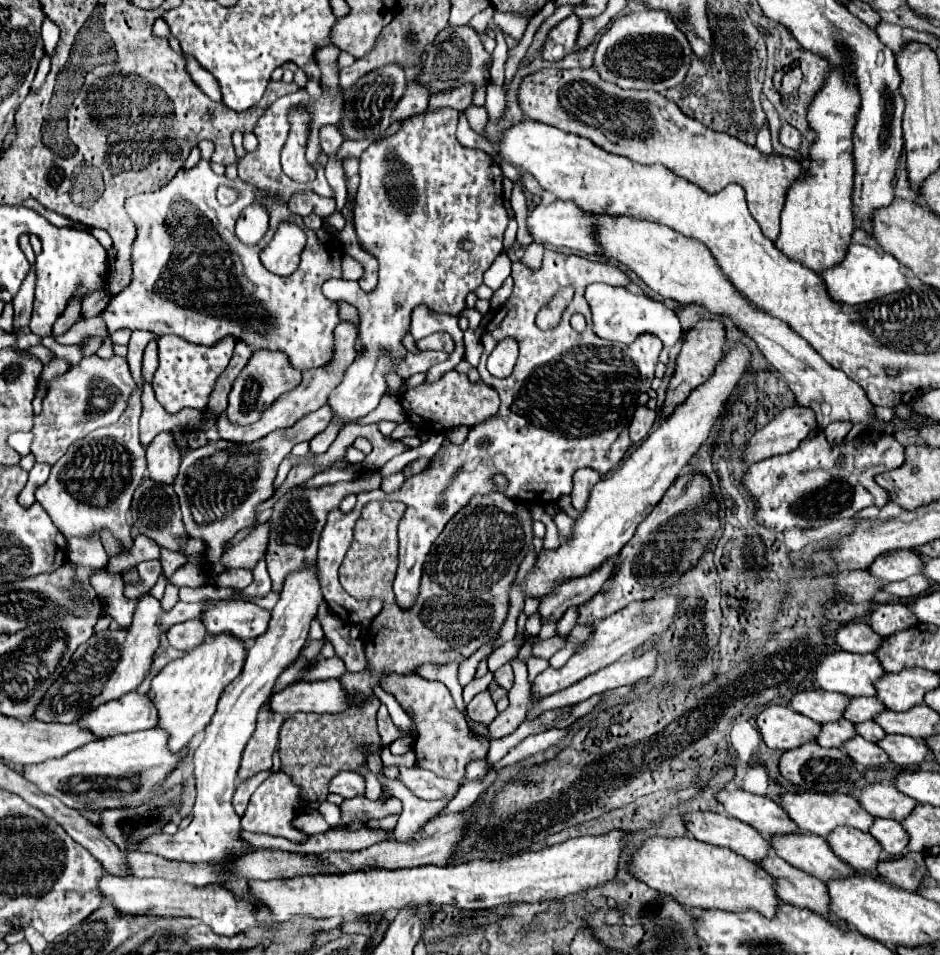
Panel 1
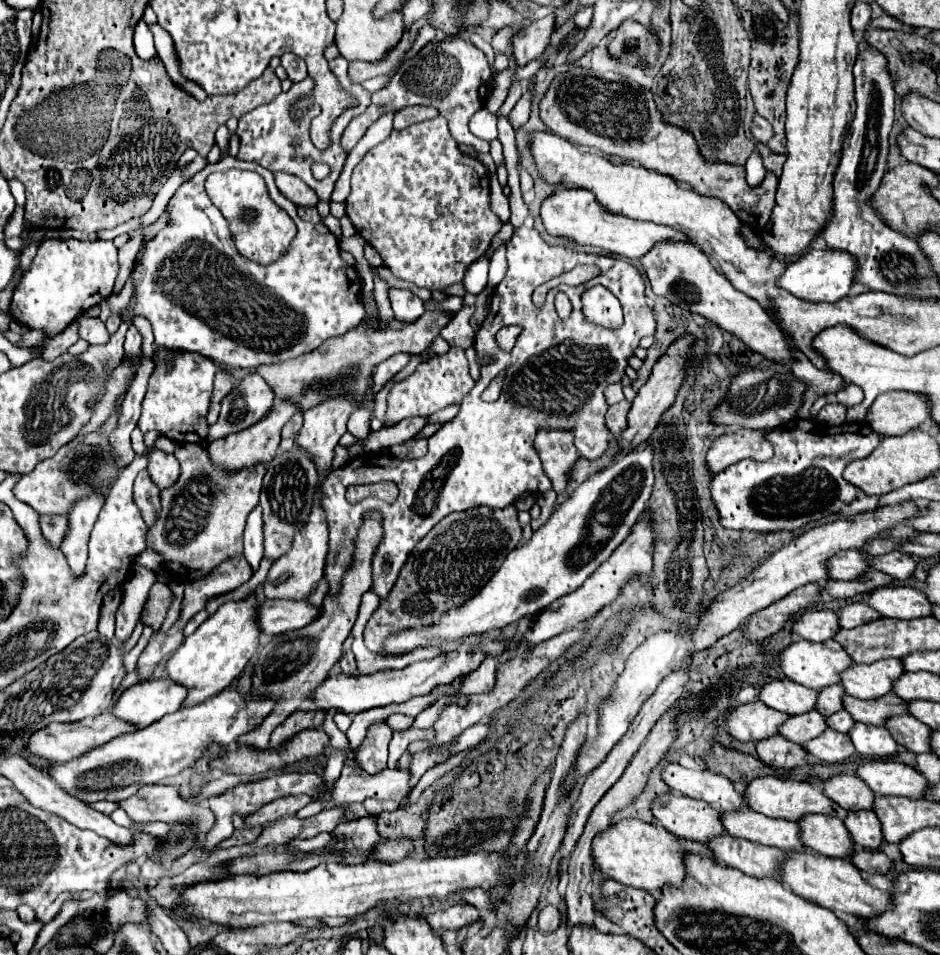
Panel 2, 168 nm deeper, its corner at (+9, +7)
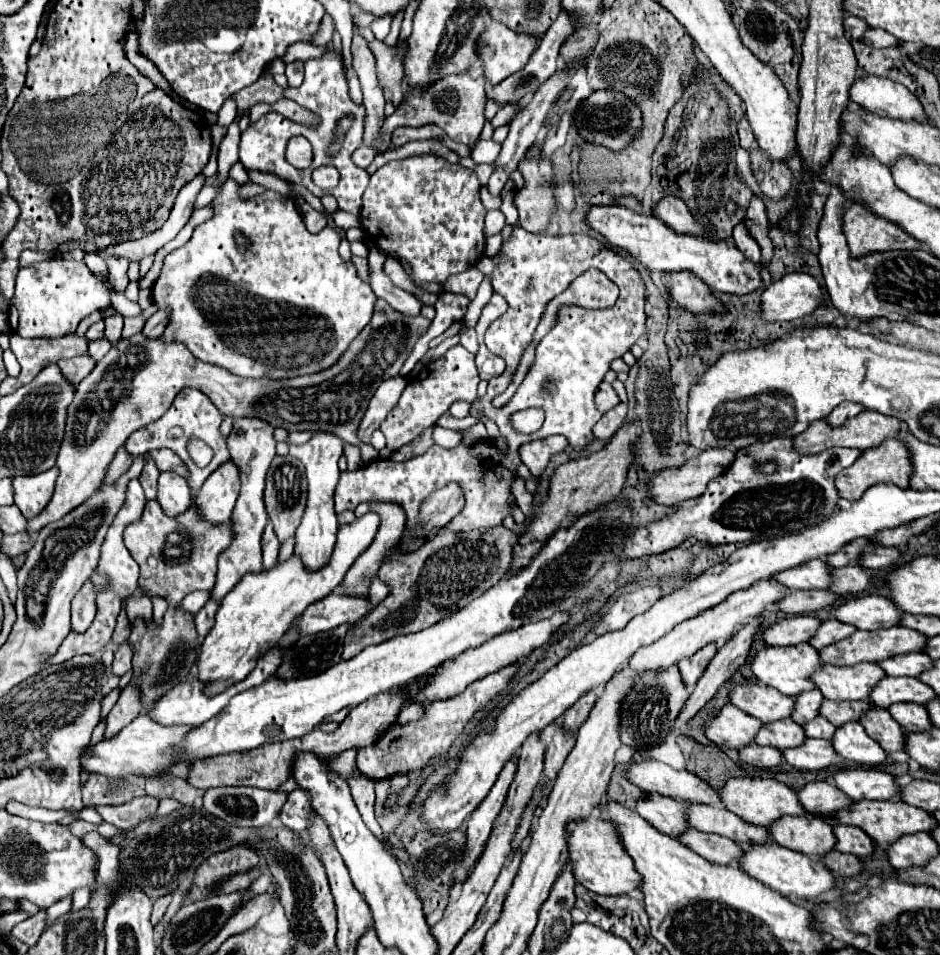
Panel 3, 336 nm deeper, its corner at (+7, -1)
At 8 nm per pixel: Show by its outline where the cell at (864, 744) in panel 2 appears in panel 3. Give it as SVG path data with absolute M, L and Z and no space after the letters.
M846 723L836 729L832 745L844 759L862 765L880 765L886 761L886 751L862 729L860 723Z

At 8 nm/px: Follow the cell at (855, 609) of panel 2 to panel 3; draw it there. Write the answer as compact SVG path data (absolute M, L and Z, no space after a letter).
M828 619L820 625L818 633L814 639L810 639L810 645L816 647L816 649L822 649L834 641L840 641L840 639L846 639L850 637L852 633L856 633L854 625L844 625L842 621L834 621L834 619Z

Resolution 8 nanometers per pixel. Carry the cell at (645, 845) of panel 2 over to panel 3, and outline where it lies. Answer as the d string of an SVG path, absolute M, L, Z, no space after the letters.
M590 815L578 823L570 823L568 833L572 871L580 885L598 895L626 895L632 889L640 889L642 877L638 877L634 861L630 861L630 855L626 853L614 823L606 823L598 815Z

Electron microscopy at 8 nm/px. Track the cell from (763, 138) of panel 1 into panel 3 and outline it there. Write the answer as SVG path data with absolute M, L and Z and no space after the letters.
M752 195L750 207L748 207L748 221L746 227L750 231L750 235L758 241L758 245L762 247L762 261L768 265L772 261L774 255L774 247L772 241L768 237L768 217L766 217L766 205L764 199L760 195Z

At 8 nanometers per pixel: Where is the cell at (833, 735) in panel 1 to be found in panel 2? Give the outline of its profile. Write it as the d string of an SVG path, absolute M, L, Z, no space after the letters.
M808 711L804 715L796 715L796 717L788 717L784 721L784 725L778 727L778 735L782 735L784 739L804 745L804 741L810 741L814 737L818 737L824 731L824 717L816 711Z

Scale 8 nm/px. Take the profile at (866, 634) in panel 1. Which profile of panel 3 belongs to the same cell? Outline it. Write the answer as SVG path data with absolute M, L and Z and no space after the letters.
M796 615L796 617L782 619L768 629L762 629L762 637L768 645L786 645L786 647L802 645L808 643L810 637L814 637L818 625L822 625L818 617Z

